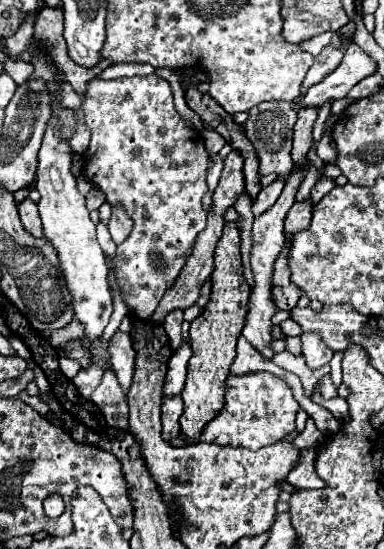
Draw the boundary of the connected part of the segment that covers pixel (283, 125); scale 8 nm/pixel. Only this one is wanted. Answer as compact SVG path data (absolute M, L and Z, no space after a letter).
M264 101L248 111L244 129L246 129L250 143L254 145L256 153L258 153L260 175L268 175L274 171L278 177L286 177L292 171L290 149L292 149L292 131L294 131L294 123L296 123L294 107L296 107L296 103L288 103L288 101L280 101L280 103Z

